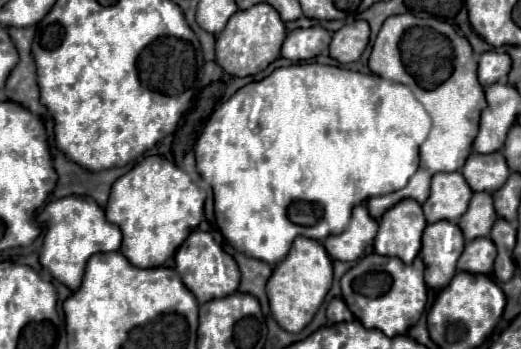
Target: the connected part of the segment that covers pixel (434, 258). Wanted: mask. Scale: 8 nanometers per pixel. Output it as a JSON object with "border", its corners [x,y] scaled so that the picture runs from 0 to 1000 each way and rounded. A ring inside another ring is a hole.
{"border":[[[841,633],[821,645],[810,673],[810,742],[818,759],[818,817],[852,828],[875,782],[875,748],[887,731],[891,679],[875,639]]]}

